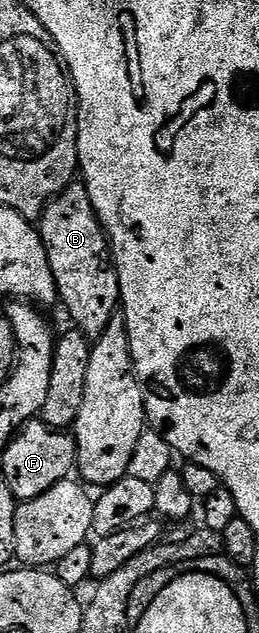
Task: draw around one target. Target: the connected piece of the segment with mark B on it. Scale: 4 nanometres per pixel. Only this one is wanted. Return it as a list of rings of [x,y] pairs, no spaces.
[[[75,182],[51,201],[42,212],[40,231],[48,250],[48,262],[51,263],[52,274],[55,276],[61,306],[66,307],[67,314],[78,323],[75,324],[77,331],[84,333],[87,338],[103,336],[111,322],[119,315],[122,291],[112,245],[105,228],[98,220],[96,210],[90,201],[90,194],[85,186]]]

